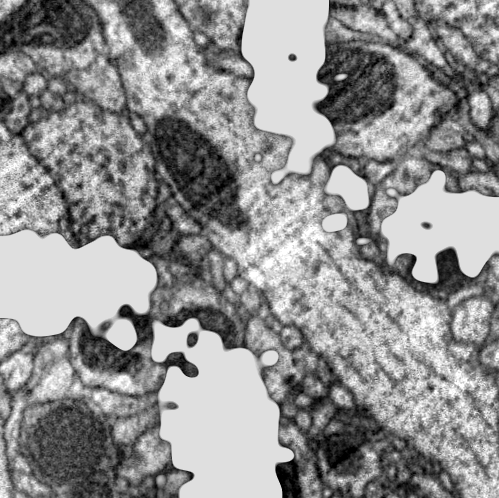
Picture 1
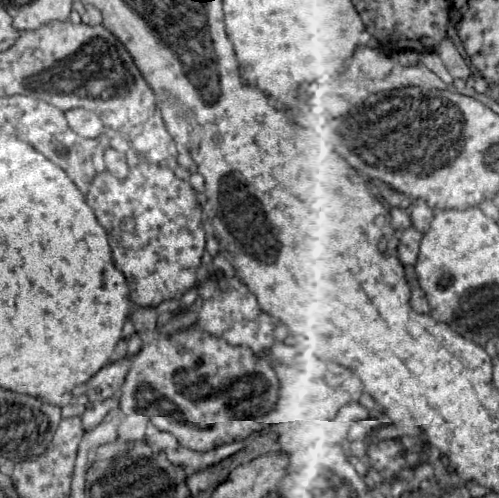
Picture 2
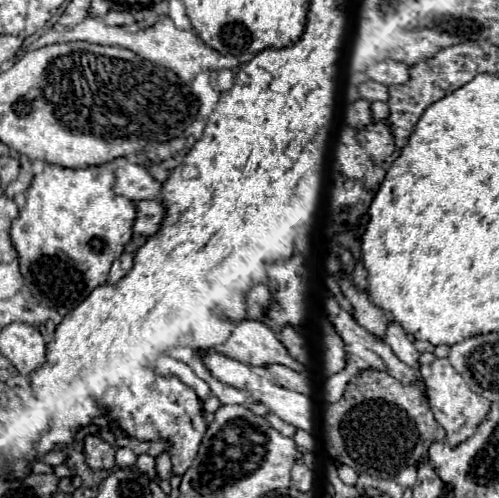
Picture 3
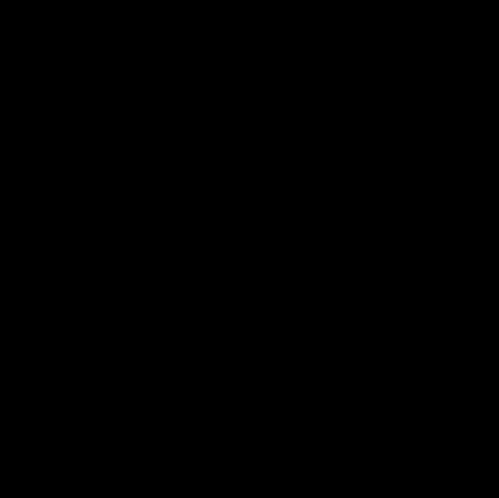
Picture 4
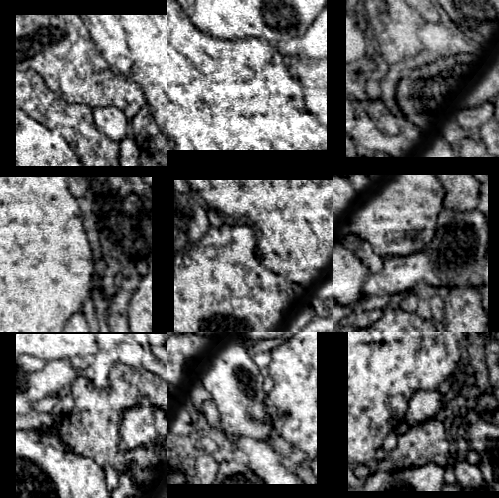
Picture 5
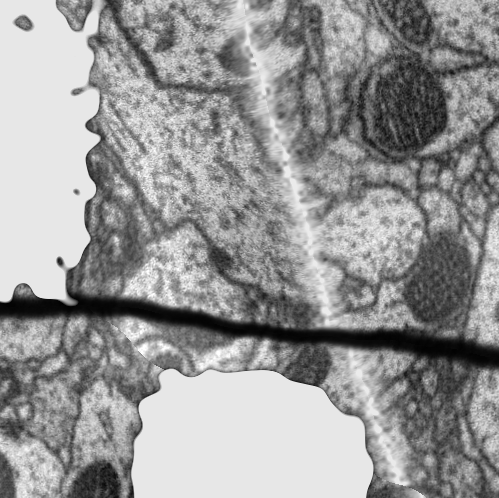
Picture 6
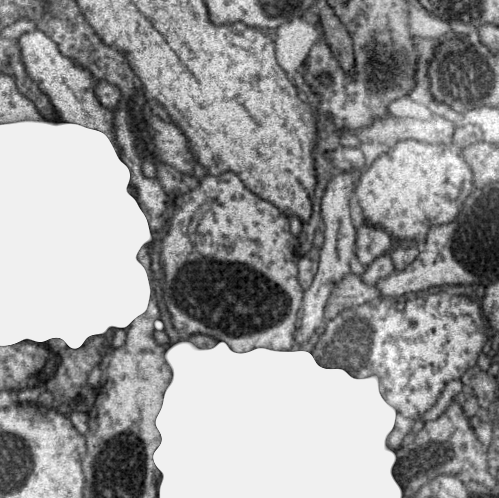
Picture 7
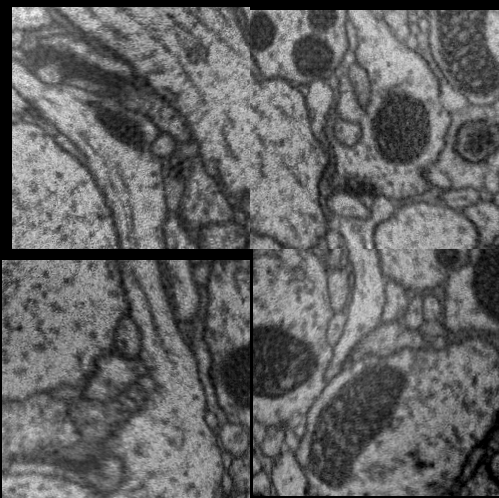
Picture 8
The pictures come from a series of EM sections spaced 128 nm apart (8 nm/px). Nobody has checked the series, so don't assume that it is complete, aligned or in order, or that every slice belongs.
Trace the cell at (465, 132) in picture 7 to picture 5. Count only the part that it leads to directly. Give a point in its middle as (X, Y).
(472, 119)

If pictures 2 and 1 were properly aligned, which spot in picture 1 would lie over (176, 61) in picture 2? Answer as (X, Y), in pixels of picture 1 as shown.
(115, 7)

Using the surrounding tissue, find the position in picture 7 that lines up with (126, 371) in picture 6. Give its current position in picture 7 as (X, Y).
(149, 347)

